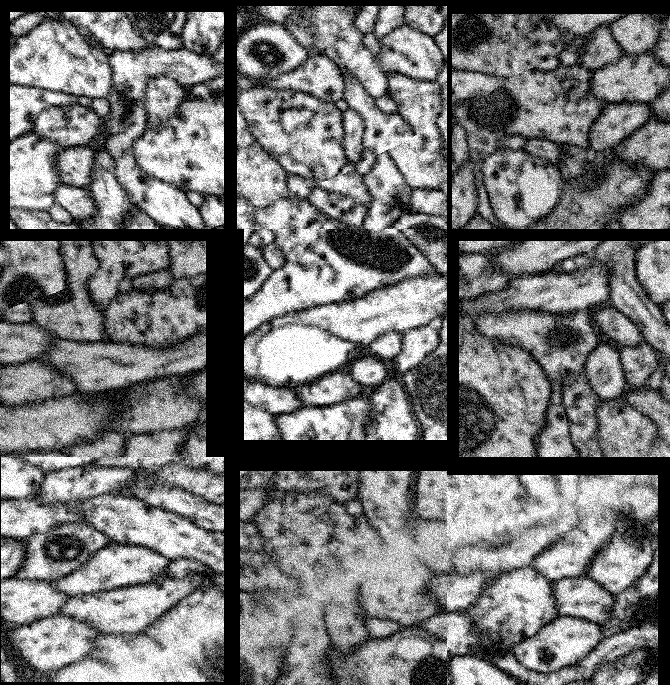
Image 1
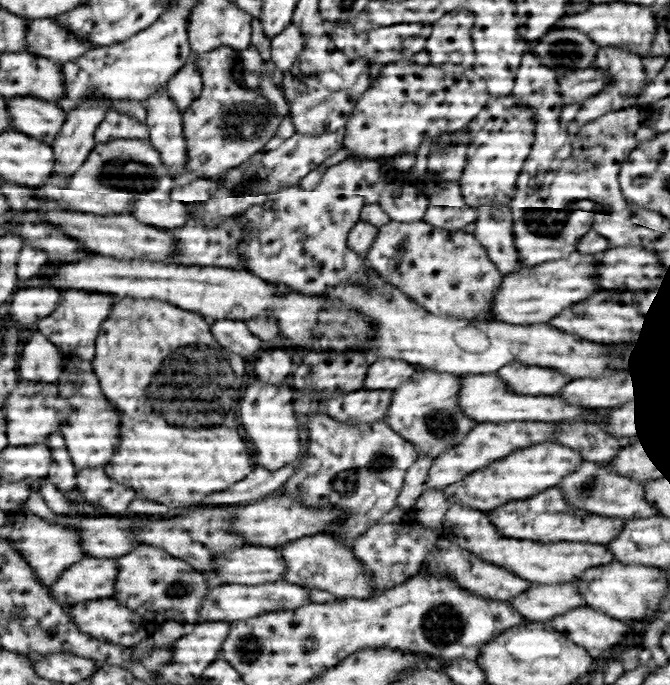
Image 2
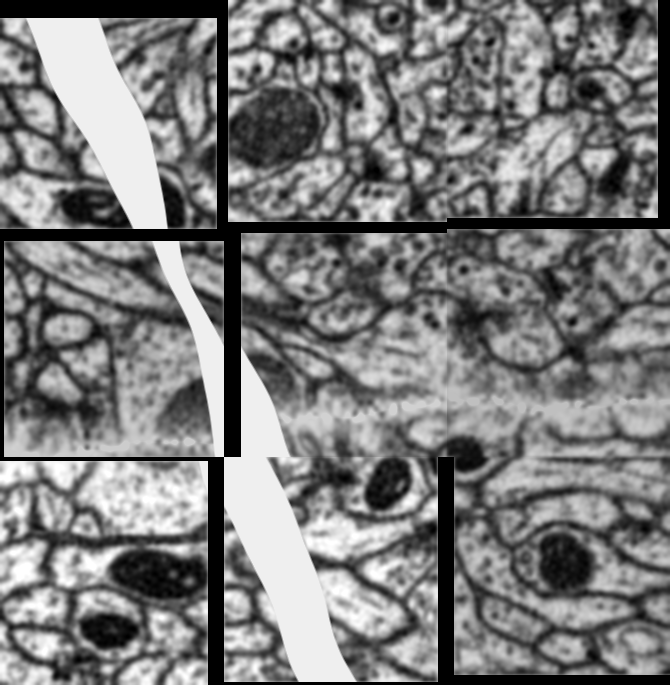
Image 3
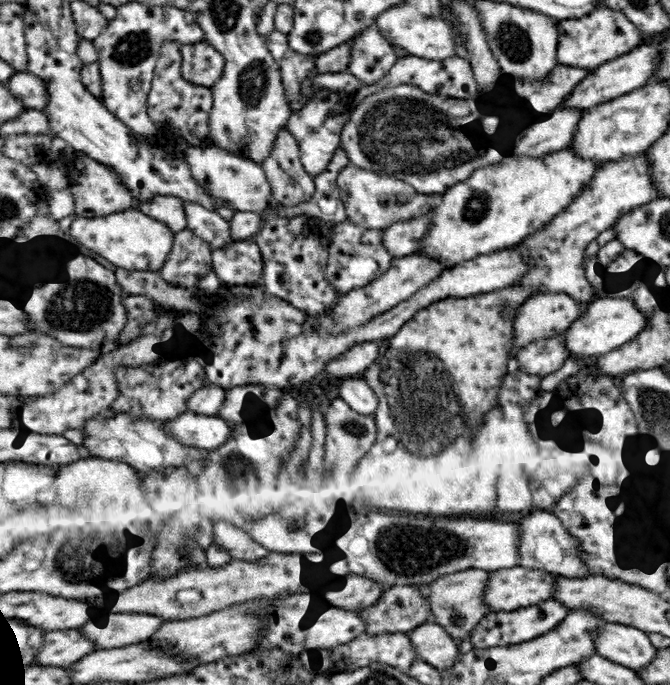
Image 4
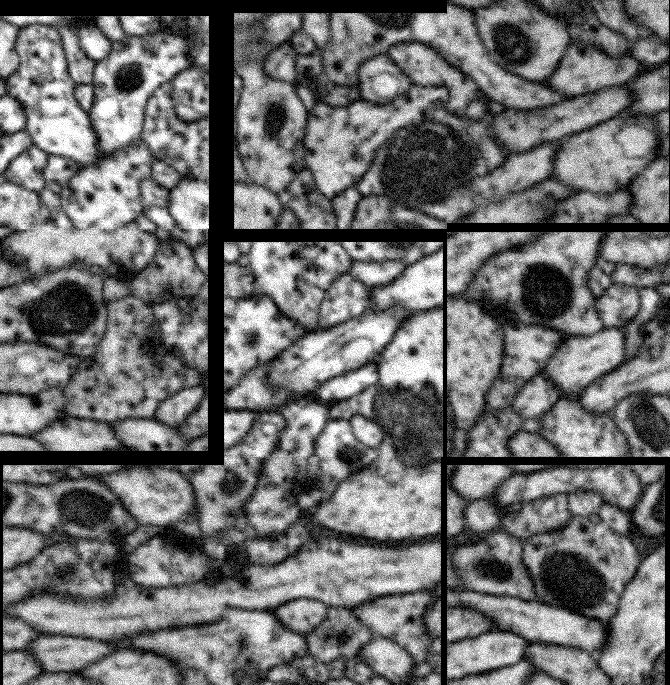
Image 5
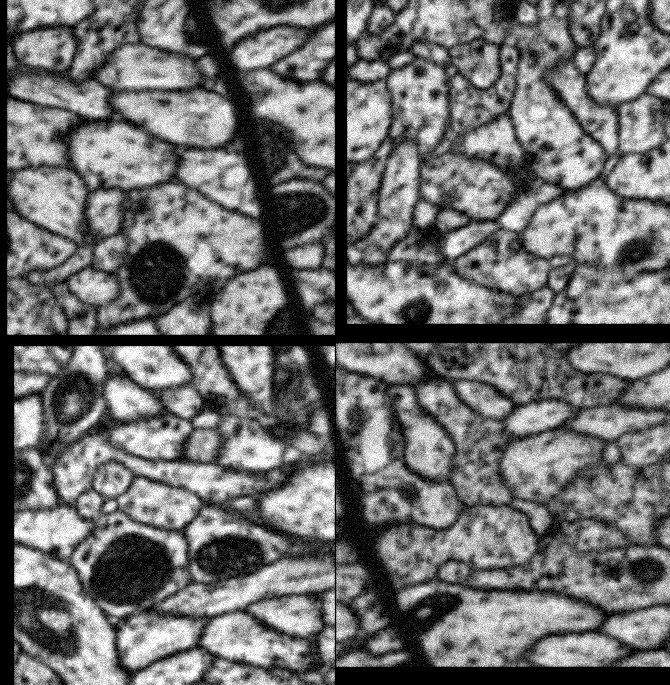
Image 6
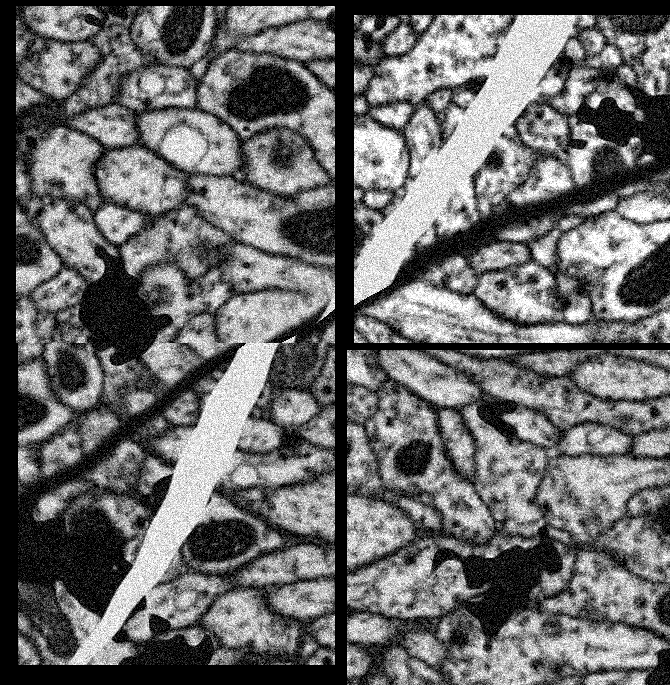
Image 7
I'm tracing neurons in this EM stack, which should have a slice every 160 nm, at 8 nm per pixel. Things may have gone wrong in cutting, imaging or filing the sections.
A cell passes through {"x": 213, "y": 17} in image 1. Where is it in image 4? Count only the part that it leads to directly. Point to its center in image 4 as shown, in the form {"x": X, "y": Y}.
{"x": 249, "y": 107}

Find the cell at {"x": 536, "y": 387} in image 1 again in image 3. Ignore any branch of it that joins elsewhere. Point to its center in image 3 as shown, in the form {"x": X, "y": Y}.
{"x": 188, "y": 421}

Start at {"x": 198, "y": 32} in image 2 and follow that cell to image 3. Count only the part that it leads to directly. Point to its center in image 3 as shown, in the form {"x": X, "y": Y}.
{"x": 287, "y": 34}

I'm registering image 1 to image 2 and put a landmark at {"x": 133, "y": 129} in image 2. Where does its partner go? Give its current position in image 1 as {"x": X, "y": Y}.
{"x": 507, "y": 150}

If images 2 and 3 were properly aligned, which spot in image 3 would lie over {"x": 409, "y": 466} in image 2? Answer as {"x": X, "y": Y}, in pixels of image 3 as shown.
{"x": 415, "y": 494}

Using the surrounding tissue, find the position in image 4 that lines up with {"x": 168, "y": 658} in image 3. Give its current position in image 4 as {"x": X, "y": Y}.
{"x": 420, "y": 631}

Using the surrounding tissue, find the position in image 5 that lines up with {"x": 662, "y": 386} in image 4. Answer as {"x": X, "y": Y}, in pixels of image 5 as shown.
{"x": 664, "y": 413}

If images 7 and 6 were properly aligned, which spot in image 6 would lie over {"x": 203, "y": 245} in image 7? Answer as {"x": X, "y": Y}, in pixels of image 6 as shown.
{"x": 208, "y": 222}

